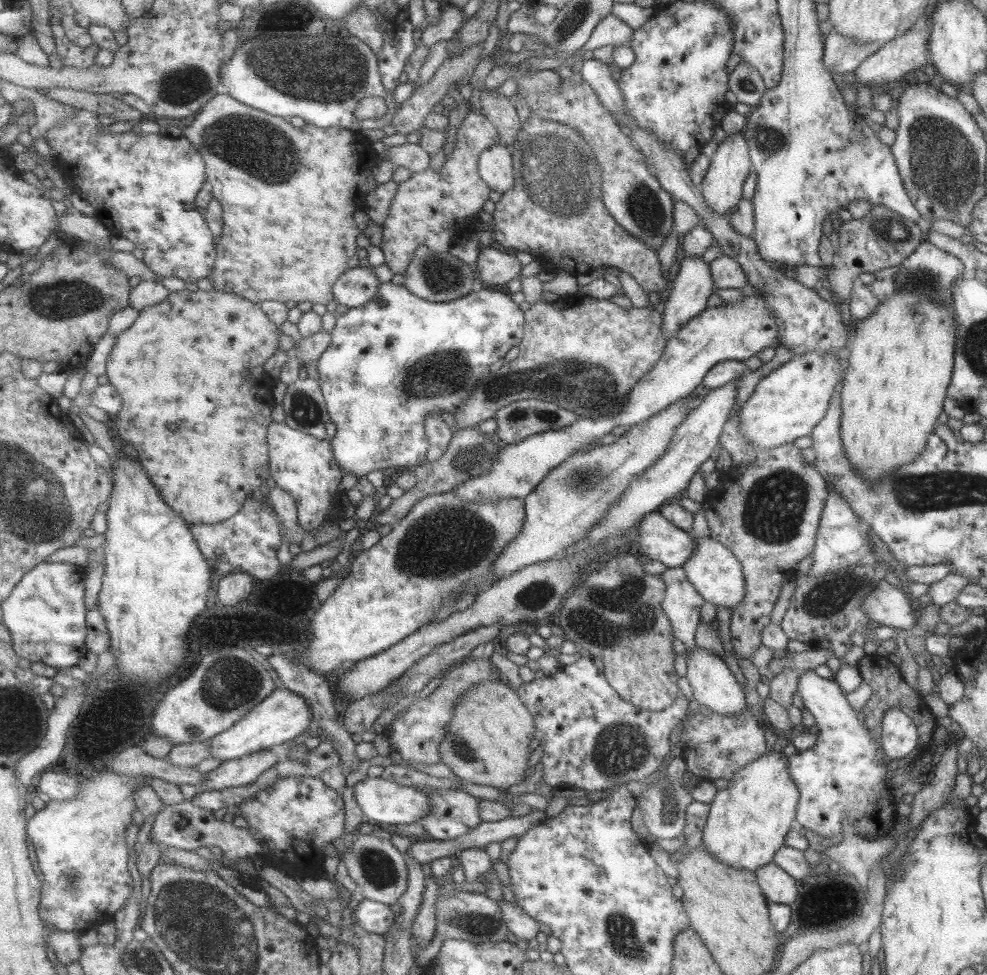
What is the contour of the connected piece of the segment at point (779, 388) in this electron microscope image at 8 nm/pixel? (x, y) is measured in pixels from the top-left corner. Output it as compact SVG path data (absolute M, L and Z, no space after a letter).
M845 350L836 355L811 351L793 355L785 364L770 371L759 380L753 394L738 412L741 436L755 448L769 450L811 435L813 428L823 419L835 388L842 383L841 370L845 360Z

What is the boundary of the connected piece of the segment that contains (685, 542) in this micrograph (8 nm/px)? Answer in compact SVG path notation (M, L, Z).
M659 510L646 513L639 522L632 538L637 540L644 559L659 561L669 568L687 562L695 548L693 534L677 528Z

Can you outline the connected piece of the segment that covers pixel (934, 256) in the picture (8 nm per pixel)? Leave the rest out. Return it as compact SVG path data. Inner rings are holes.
M923 238L911 254L908 254L896 268L891 268L893 270L891 282L893 282L894 290L904 288L916 294L921 300L926 298L943 306L952 306L952 286L955 279L963 274L963 269L964 266L958 258L943 252Z

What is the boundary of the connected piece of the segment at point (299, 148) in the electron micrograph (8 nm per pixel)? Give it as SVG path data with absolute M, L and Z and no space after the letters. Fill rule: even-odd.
M222 91L207 103L202 110L186 123L184 136L192 140L199 149L207 164L207 180L212 184L212 191L223 204L224 208L224 231L217 240L218 262L211 273L209 281L213 288L223 292L231 292L247 298L256 303L266 300L279 300L281 302L307 302L315 304L329 304L337 301L334 293L334 286L337 279L344 273L359 266L359 243L358 236L364 231L357 227L355 212L364 211L367 208L365 196L377 188L378 182L373 177L373 170L381 159L373 151L372 142L361 135L359 131L344 129L341 127L321 128L313 123L306 123L303 127L297 128L289 123L288 119L280 116L273 116L271 113L253 108L243 101L237 100L229 92Z

